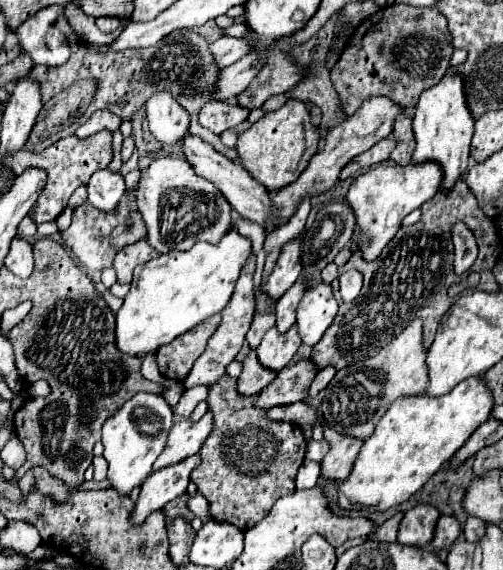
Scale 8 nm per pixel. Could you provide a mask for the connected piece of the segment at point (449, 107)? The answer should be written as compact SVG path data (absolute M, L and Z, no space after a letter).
M465 50L453 52L449 70L439 80L439 84L421 92L419 102L415 106L415 114L413 114L413 132L417 140L413 162L425 162L425 160L439 162L443 166L443 188L451 188L461 178L469 160L469 146L471 146L475 118L471 110L467 108L467 96L463 90L463 74L457 72L457 68L465 60L467 60Z

